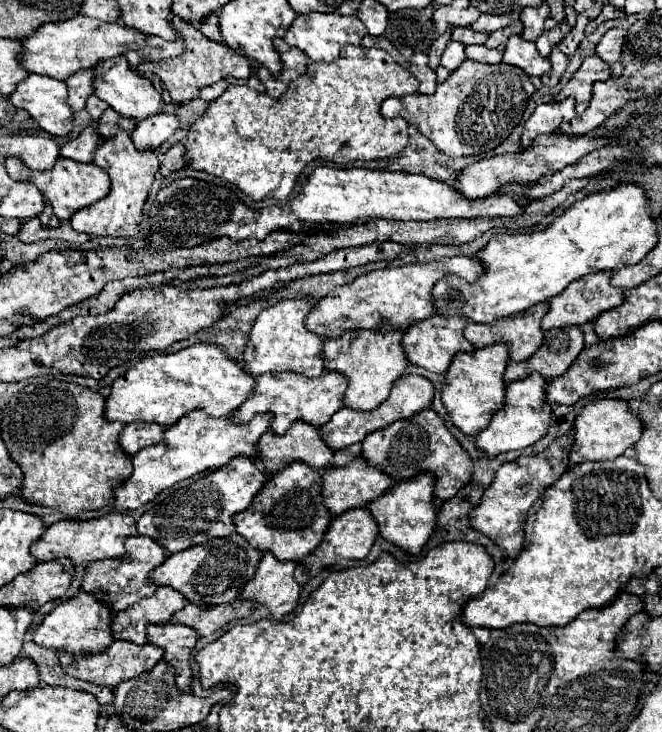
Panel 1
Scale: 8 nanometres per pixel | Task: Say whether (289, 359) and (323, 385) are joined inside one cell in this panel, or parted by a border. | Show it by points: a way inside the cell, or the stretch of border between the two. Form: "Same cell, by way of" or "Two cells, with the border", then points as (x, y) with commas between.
Two cells, with the border (256, 377), (268, 372), (290, 371), (310, 378), (317, 378), (325, 372), (325, 369)

